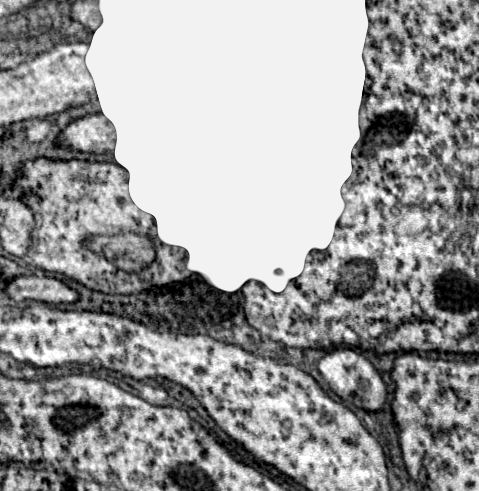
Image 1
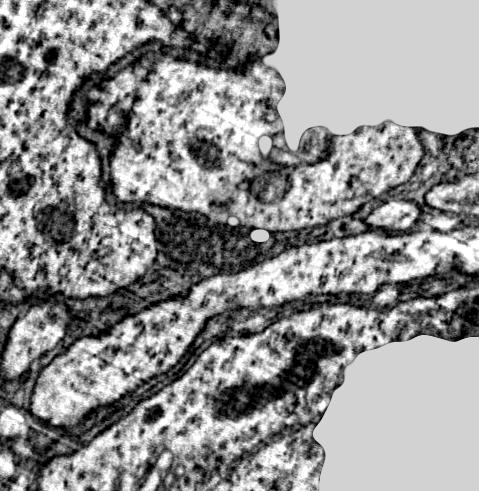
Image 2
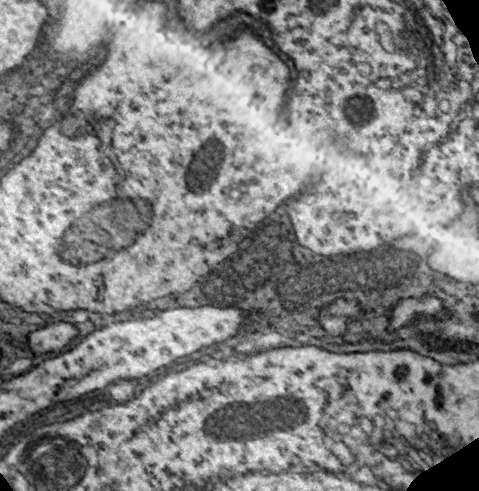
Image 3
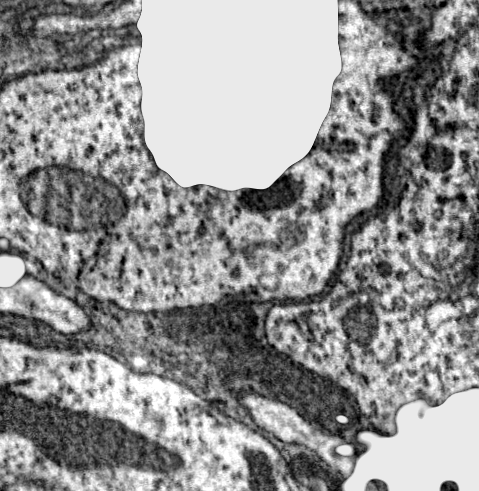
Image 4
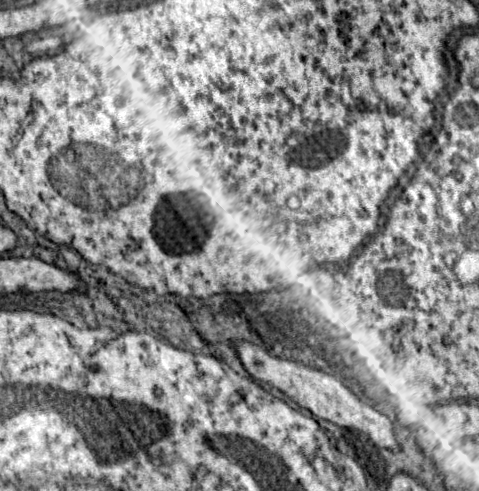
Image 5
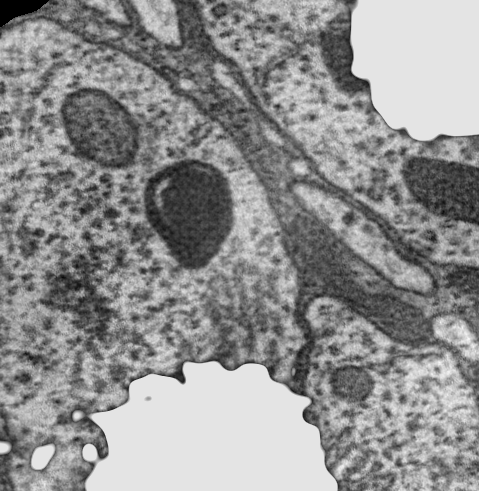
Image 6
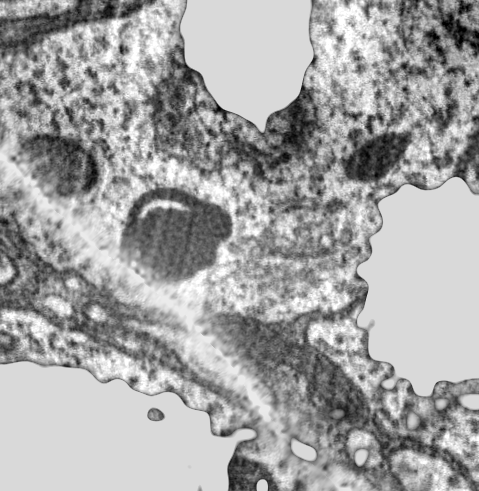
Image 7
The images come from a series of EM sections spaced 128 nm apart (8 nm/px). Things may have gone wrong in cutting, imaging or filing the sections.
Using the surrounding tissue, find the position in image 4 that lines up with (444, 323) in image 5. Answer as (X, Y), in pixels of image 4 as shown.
(414, 366)

